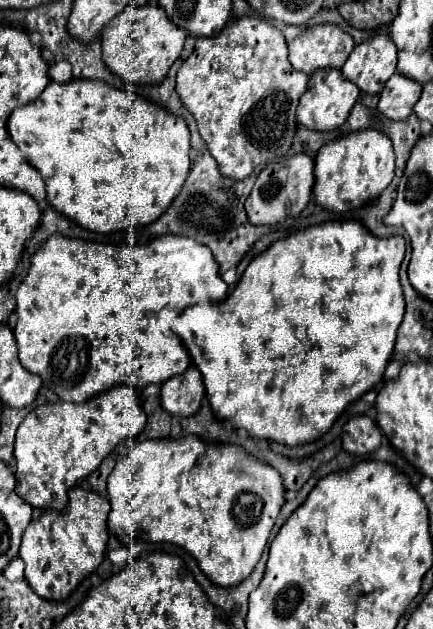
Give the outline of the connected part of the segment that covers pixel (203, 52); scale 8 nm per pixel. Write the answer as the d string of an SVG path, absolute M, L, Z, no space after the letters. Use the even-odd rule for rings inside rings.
M242 17L242 19L230 19L224 27L224 31L218 35L218 37L212 37L212 39L196 39L196 45L194 45L194 51L192 55L184 61L184 65L178 69L178 75L176 75L176 93L180 95L182 99L182 105L196 117L196 123L198 123L198 131L202 135L202 139L206 141L206 147L208 151L212 153L212 157L216 159L218 163L218 169L224 177L228 179L246 179L258 165L264 165L264 163L274 163L274 161L280 161L288 155L290 151L290 145L292 145L292 139L294 139L294 131L296 131L296 107L298 107L298 99L300 95L306 91L306 83L308 83L308 77L302 73L302 71L294 71L292 65L288 63L288 45L286 45L286 39L284 35L280 33L280 29L256 19L256 17Z

